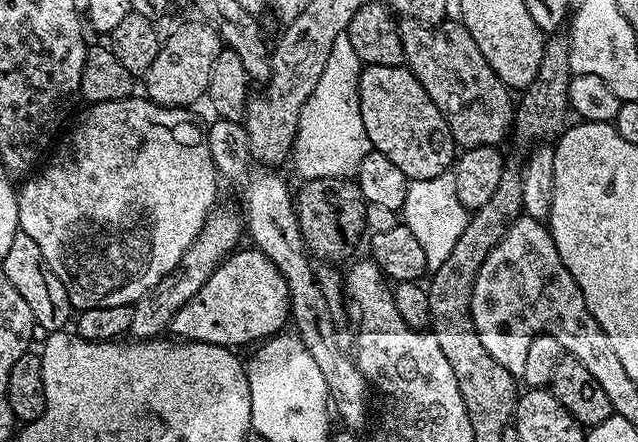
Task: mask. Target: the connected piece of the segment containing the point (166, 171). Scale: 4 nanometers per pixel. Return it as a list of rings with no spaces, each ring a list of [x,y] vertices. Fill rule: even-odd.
[[[131,96],[111,102],[95,102],[89,109],[90,111],[83,116],[82,123],[63,140],[62,147],[55,152],[54,162],[48,163],[42,171],[39,169],[30,183],[18,190],[18,229],[21,233],[32,236],[36,244],[40,244],[40,252],[48,268],[56,272],[60,284],[64,284],[68,292],[71,307],[78,312],[88,308],[129,306],[141,300],[162,277],[172,272],[172,268],[176,268],[176,264],[180,264],[180,256],[188,252],[192,240],[196,240],[196,236],[204,228],[204,220],[219,201],[220,175],[214,169],[207,135],[186,115],[189,113],[185,109],[177,106],[161,106],[151,102],[145,96]]]

